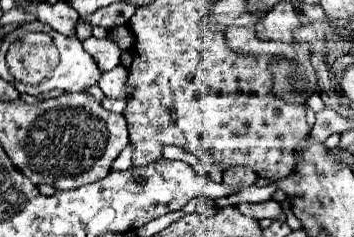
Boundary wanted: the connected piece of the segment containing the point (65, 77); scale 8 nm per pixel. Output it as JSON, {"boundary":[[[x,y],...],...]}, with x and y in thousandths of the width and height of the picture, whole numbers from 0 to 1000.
{"boundary":[[[153,131],[153,181],[164,181],[169,257],[158,291],[141,308],[141,333],[124,333],[119,350],[107,350],[107,367],[62,367],[62,350],[51,350],[45,376],[56,392],[113,401],[147,376],[232,392],[249,367],[277,359],[288,300],[266,241],[249,232],[249,215],[215,156],[186,156]]]}

